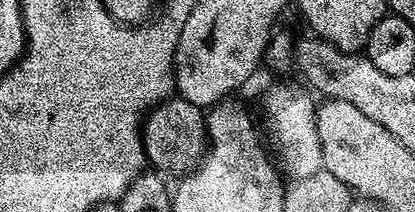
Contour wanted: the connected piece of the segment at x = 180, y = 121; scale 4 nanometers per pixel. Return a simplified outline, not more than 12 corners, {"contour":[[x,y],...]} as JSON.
{"contour":[[170,97],[146,114],[146,160],[176,177],[205,158],[206,112]]}

